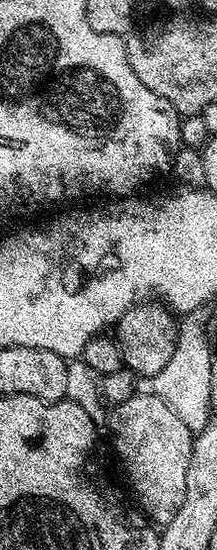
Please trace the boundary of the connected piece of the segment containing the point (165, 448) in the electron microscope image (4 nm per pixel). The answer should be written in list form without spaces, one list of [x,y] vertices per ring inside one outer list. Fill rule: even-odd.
[[[130,394],[112,412],[108,422],[112,444],[128,482],[138,500],[137,505],[153,525],[165,526],[172,522],[177,509],[184,502],[188,468],[191,464],[193,433],[169,404],[156,395]]]

